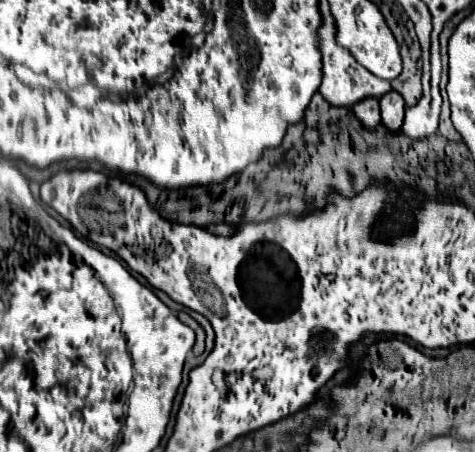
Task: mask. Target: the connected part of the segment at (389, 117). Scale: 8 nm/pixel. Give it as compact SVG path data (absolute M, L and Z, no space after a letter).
M389 91L385 97L379 99L379 107L381 107L381 123L387 129L393 129L393 133L401 129L405 117L405 101L401 99L401 95L397 91Z

